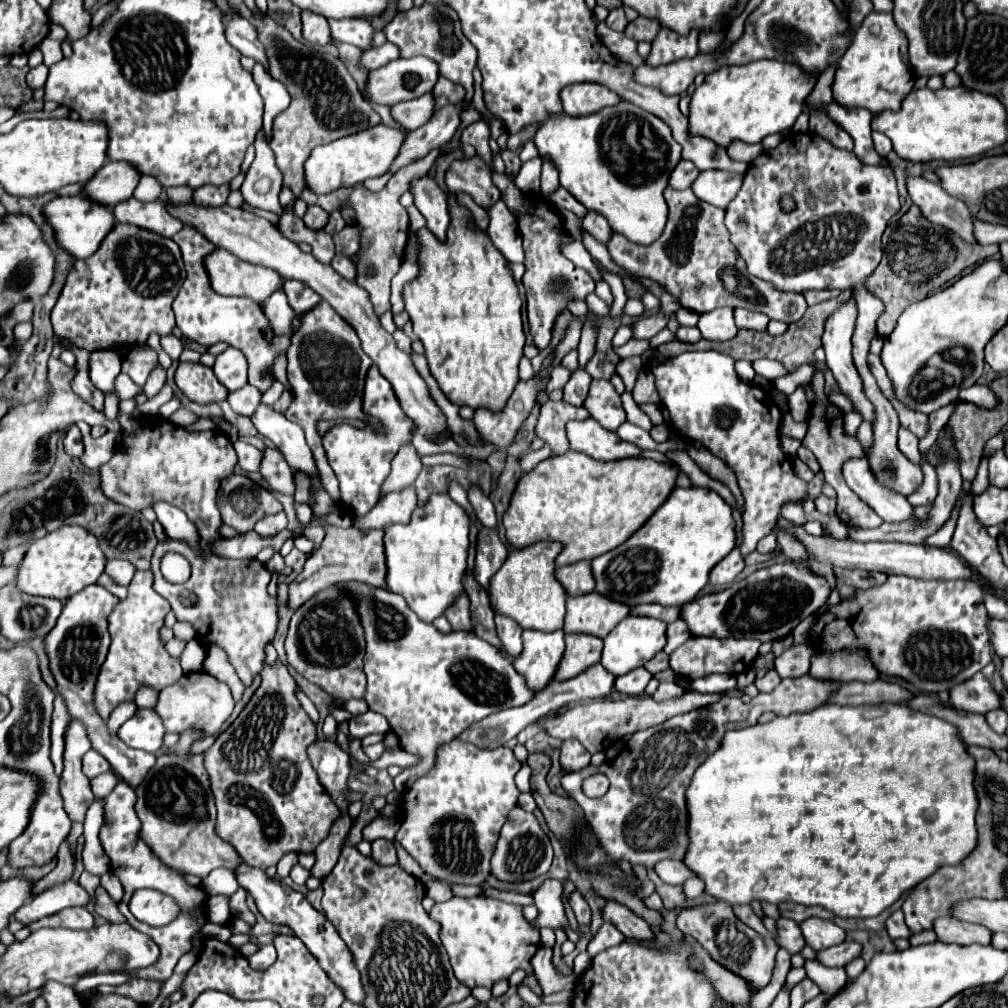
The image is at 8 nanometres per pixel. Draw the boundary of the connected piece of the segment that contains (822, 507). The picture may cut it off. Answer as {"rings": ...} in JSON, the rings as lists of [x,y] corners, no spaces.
{"rings":[[[820,494],[820,498],[816,498],[816,510],[822,514],[830,514],[836,510],[836,500],[834,498],[826,498],[824,494]]]}

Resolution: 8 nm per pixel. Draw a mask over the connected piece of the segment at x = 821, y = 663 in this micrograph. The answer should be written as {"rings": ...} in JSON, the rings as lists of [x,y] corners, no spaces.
{"rings":[[[815,652],[812,656],[812,666],[808,672],[816,680],[828,680],[828,682],[874,682],[880,678],[872,662],[864,654],[820,654]]]}

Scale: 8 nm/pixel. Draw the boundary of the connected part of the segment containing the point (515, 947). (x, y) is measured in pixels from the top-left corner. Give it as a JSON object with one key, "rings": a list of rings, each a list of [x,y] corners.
{"rings":[[[454,896],[448,902],[436,904],[430,910],[430,918],[440,924],[440,940],[450,956],[454,974],[468,988],[492,988],[494,982],[508,978],[516,968],[524,968],[528,974],[532,972],[530,958],[540,948],[540,934],[526,922],[518,904],[506,904],[484,896]]]}

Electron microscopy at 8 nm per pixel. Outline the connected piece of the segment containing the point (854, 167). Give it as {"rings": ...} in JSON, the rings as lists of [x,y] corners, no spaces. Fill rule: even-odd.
{"rings":[[[812,132],[788,134],[778,148],[766,150],[750,164],[736,200],[726,208],[726,228],[748,272],[770,282],[776,290],[848,290],[864,282],[880,264],[880,238],[900,208],[902,204],[892,168],[862,164],[852,152],[838,150]],[[784,194],[796,200],[796,210],[790,214],[784,214],[780,208],[780,198]]]}

